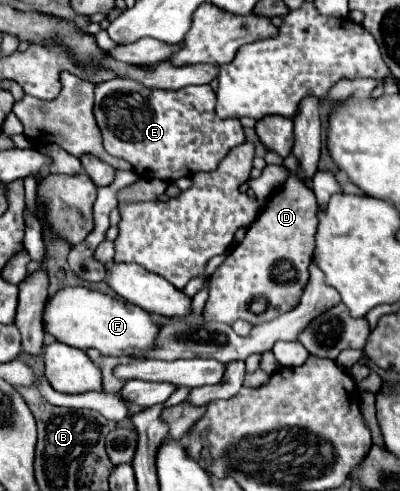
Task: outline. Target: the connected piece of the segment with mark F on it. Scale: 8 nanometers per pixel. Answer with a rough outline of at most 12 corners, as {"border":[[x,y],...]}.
{"border":[[84,286],[50,296],[58,342],[104,356],[150,350],[158,326],[140,306]]}

